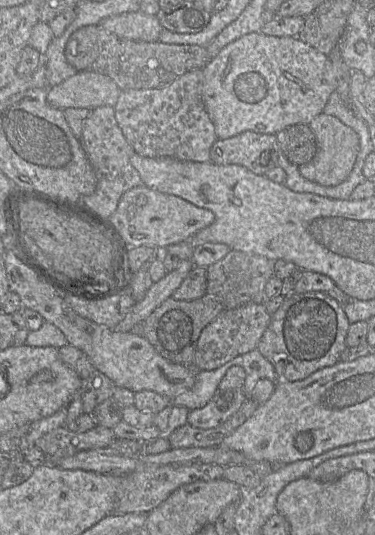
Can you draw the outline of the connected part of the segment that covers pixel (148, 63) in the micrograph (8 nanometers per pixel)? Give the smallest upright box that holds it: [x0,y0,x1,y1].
[65,25,211,91]

